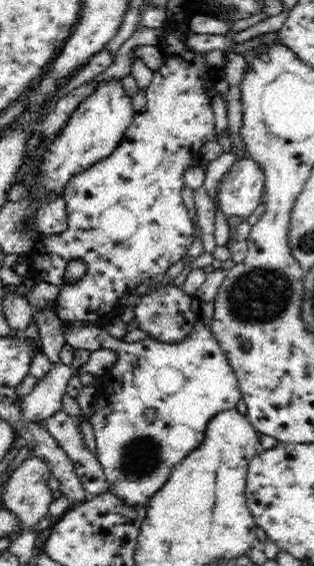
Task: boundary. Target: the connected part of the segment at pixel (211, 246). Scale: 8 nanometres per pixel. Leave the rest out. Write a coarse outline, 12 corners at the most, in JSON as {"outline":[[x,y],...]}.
{"outline":[[204,186],[194,203],[204,251],[213,253],[215,204]]}

